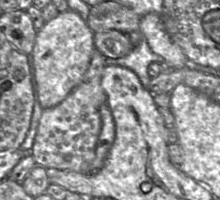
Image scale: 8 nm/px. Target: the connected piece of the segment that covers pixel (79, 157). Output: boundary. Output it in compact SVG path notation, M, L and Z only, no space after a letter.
M94 49L89 67L80 84L57 106L44 109L39 120L31 155L37 165L46 169L90 174L101 132L100 107L107 102L101 85L107 58Z

